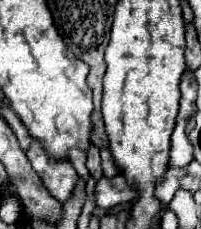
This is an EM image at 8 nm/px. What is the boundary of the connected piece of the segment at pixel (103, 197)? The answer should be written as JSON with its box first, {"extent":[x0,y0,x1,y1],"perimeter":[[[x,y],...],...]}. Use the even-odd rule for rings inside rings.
{"extent":[95,176,131,208],"perimeter":[[[101,176],[95,184],[95,206],[97,208],[113,208],[117,204],[131,202],[131,188],[127,188],[127,182],[123,176]]]}

